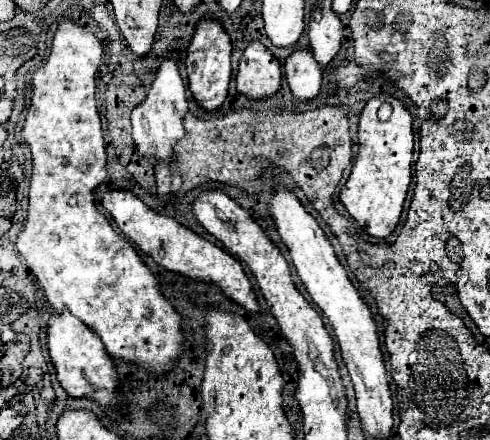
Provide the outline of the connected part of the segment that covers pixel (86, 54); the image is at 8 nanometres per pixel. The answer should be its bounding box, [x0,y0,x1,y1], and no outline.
[16,18,182,372]

